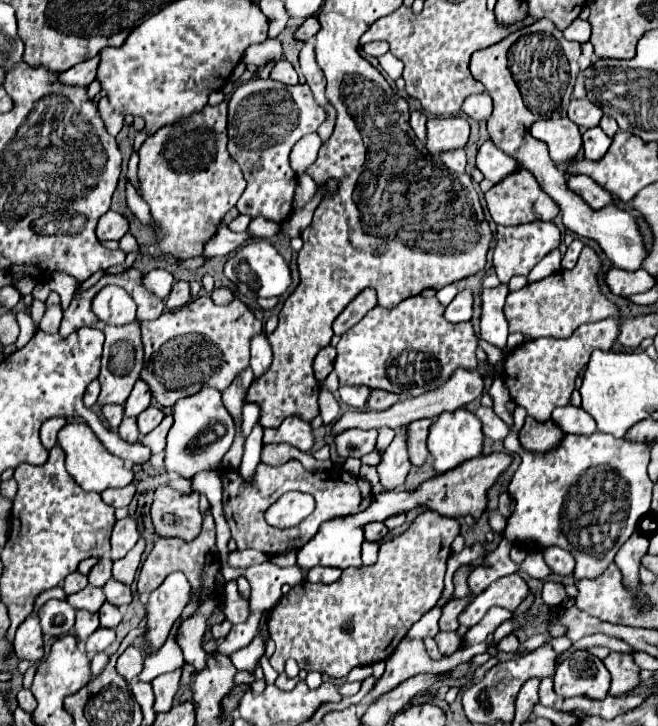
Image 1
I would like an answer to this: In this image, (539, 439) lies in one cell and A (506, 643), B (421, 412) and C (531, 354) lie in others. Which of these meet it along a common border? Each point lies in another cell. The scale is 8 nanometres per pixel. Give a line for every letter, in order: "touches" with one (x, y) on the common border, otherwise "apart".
A: apart
B: apart
C: touches (537, 420)

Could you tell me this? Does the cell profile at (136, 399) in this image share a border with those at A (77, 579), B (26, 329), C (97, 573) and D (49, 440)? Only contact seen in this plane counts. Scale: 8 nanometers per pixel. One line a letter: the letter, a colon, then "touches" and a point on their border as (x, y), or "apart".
A: apart
B: apart
C: apart
D: apart

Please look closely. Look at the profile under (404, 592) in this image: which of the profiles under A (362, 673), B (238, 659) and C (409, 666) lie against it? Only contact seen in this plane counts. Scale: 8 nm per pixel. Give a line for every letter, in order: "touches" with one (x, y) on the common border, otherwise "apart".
A: touches (355, 667)
B: touches (266, 627)
C: touches (395, 648)

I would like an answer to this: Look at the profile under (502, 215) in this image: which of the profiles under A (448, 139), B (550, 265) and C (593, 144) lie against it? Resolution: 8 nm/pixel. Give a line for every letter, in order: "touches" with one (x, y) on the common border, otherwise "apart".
A: apart
B: apart
C: apart

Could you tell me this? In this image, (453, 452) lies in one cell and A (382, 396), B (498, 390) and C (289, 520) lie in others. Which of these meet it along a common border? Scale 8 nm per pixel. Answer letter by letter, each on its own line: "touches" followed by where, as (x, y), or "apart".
A: apart
B: apart
C: apart

